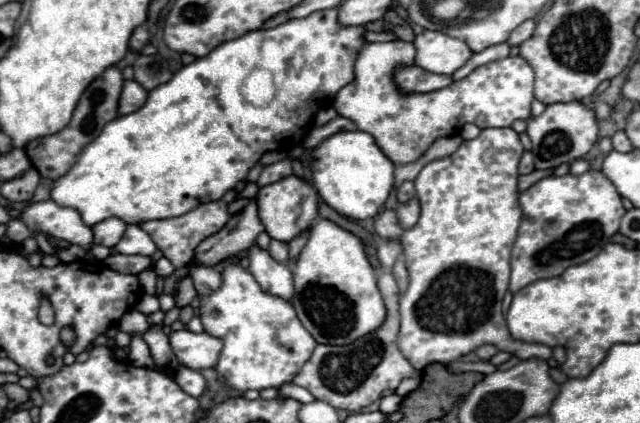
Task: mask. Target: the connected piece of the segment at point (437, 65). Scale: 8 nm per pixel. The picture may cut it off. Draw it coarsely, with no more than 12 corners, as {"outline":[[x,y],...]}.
{"outline":[[431,30],[417,34],[415,64],[445,76],[473,54],[463,40]]}

